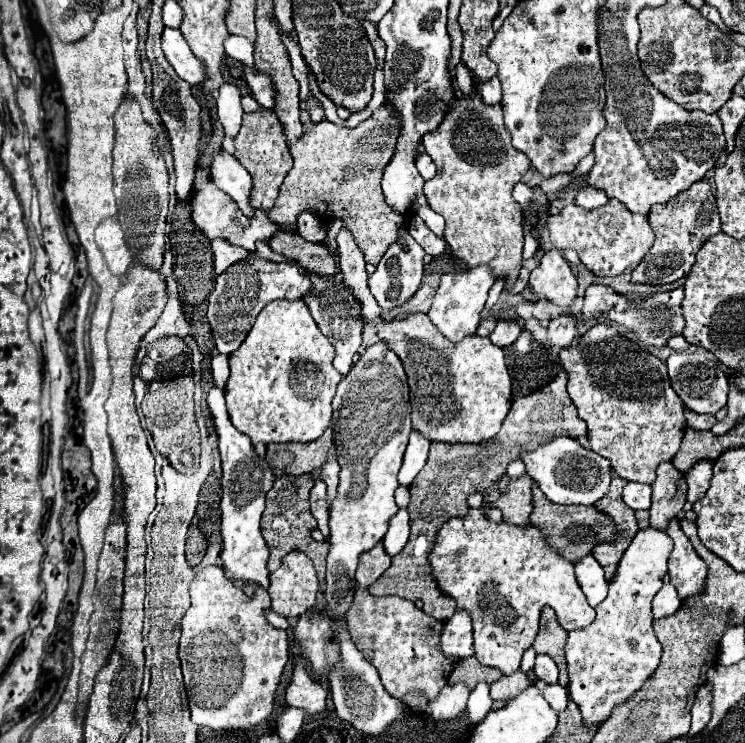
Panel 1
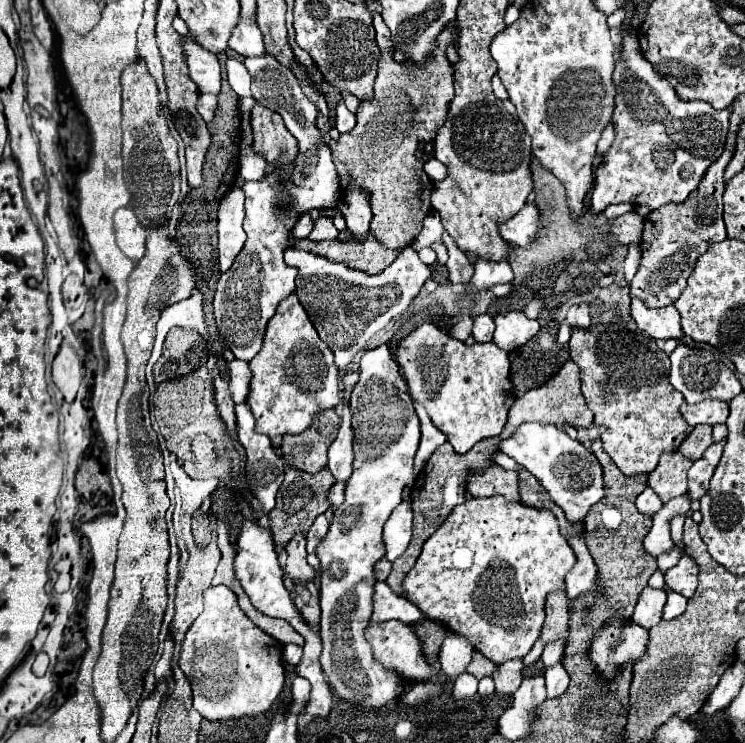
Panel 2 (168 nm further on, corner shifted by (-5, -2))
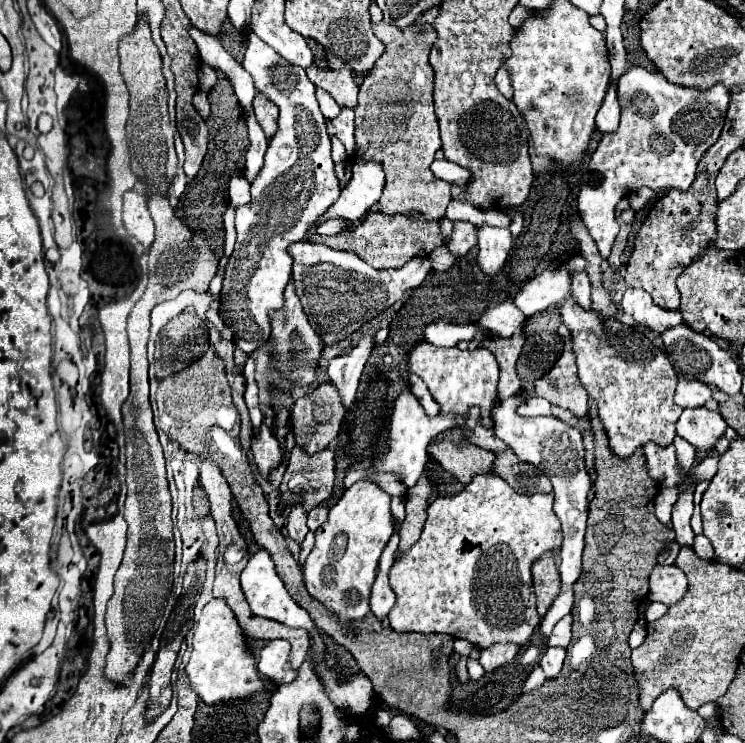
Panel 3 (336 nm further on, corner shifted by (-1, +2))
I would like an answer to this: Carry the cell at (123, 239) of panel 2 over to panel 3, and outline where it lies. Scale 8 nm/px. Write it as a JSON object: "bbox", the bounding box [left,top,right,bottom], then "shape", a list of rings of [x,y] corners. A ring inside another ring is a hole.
{"bbox":[124,190,154,248],"shape":[[[128,190],[124,194],[124,226],[148,248],[154,242],[154,222],[146,202],[148,198],[136,190]]]}

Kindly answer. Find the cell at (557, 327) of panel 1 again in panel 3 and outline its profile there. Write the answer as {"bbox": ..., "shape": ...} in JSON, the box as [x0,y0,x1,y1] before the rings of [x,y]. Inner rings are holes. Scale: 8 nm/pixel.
{"bbox":[572,272,590,308],"shape":[[[576,272],[572,278],[572,296],[582,308],[590,308],[590,280],[586,272]]]}

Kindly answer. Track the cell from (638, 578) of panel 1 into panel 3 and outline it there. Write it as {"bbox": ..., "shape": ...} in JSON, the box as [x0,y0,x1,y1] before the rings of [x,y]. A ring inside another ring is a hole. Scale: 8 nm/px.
{"bbox":[696,454,720,480],"shape":[[[716,454],[716,456],[708,456],[708,458],[704,458],[702,464],[696,468],[696,478],[698,478],[698,480],[712,478],[712,476],[716,474],[716,470],[718,470],[718,460],[720,460],[718,454]]]}

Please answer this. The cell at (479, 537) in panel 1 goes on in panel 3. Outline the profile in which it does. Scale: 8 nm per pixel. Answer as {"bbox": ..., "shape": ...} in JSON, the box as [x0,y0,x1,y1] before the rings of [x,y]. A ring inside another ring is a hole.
{"bbox":[388,472,562,648],"shape":[[[488,472],[488,474],[476,474],[472,478],[472,482],[468,486],[464,486],[462,492],[454,494],[454,496],[440,496],[436,498],[430,506],[428,506],[428,520],[424,524],[422,536],[420,540],[408,548],[390,568],[390,586],[396,594],[396,604],[388,614],[388,622],[390,628],[396,632],[420,632],[420,634],[448,634],[452,638],[464,638],[470,644],[474,644],[476,648],[488,648],[494,642],[514,642],[518,646],[526,644],[532,636],[532,632],[538,628],[540,624],[540,616],[536,614],[536,596],[532,590],[532,574],[530,568],[534,564],[536,558],[540,558],[546,552],[558,550],[562,544],[562,530],[560,530],[560,522],[558,516],[552,510],[554,504],[554,492],[542,492],[542,494],[518,494],[514,492],[506,480],[502,480],[500,476]]]}

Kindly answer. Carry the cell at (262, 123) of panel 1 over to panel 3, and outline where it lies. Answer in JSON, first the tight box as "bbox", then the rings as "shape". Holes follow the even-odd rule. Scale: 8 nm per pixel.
{"bbox":[254,94,278,138],"shape":[[[258,94],[254,98],[254,114],[260,122],[260,126],[264,128],[266,136],[272,138],[274,132],[278,130],[278,108],[274,102],[270,102],[264,94]]]}

